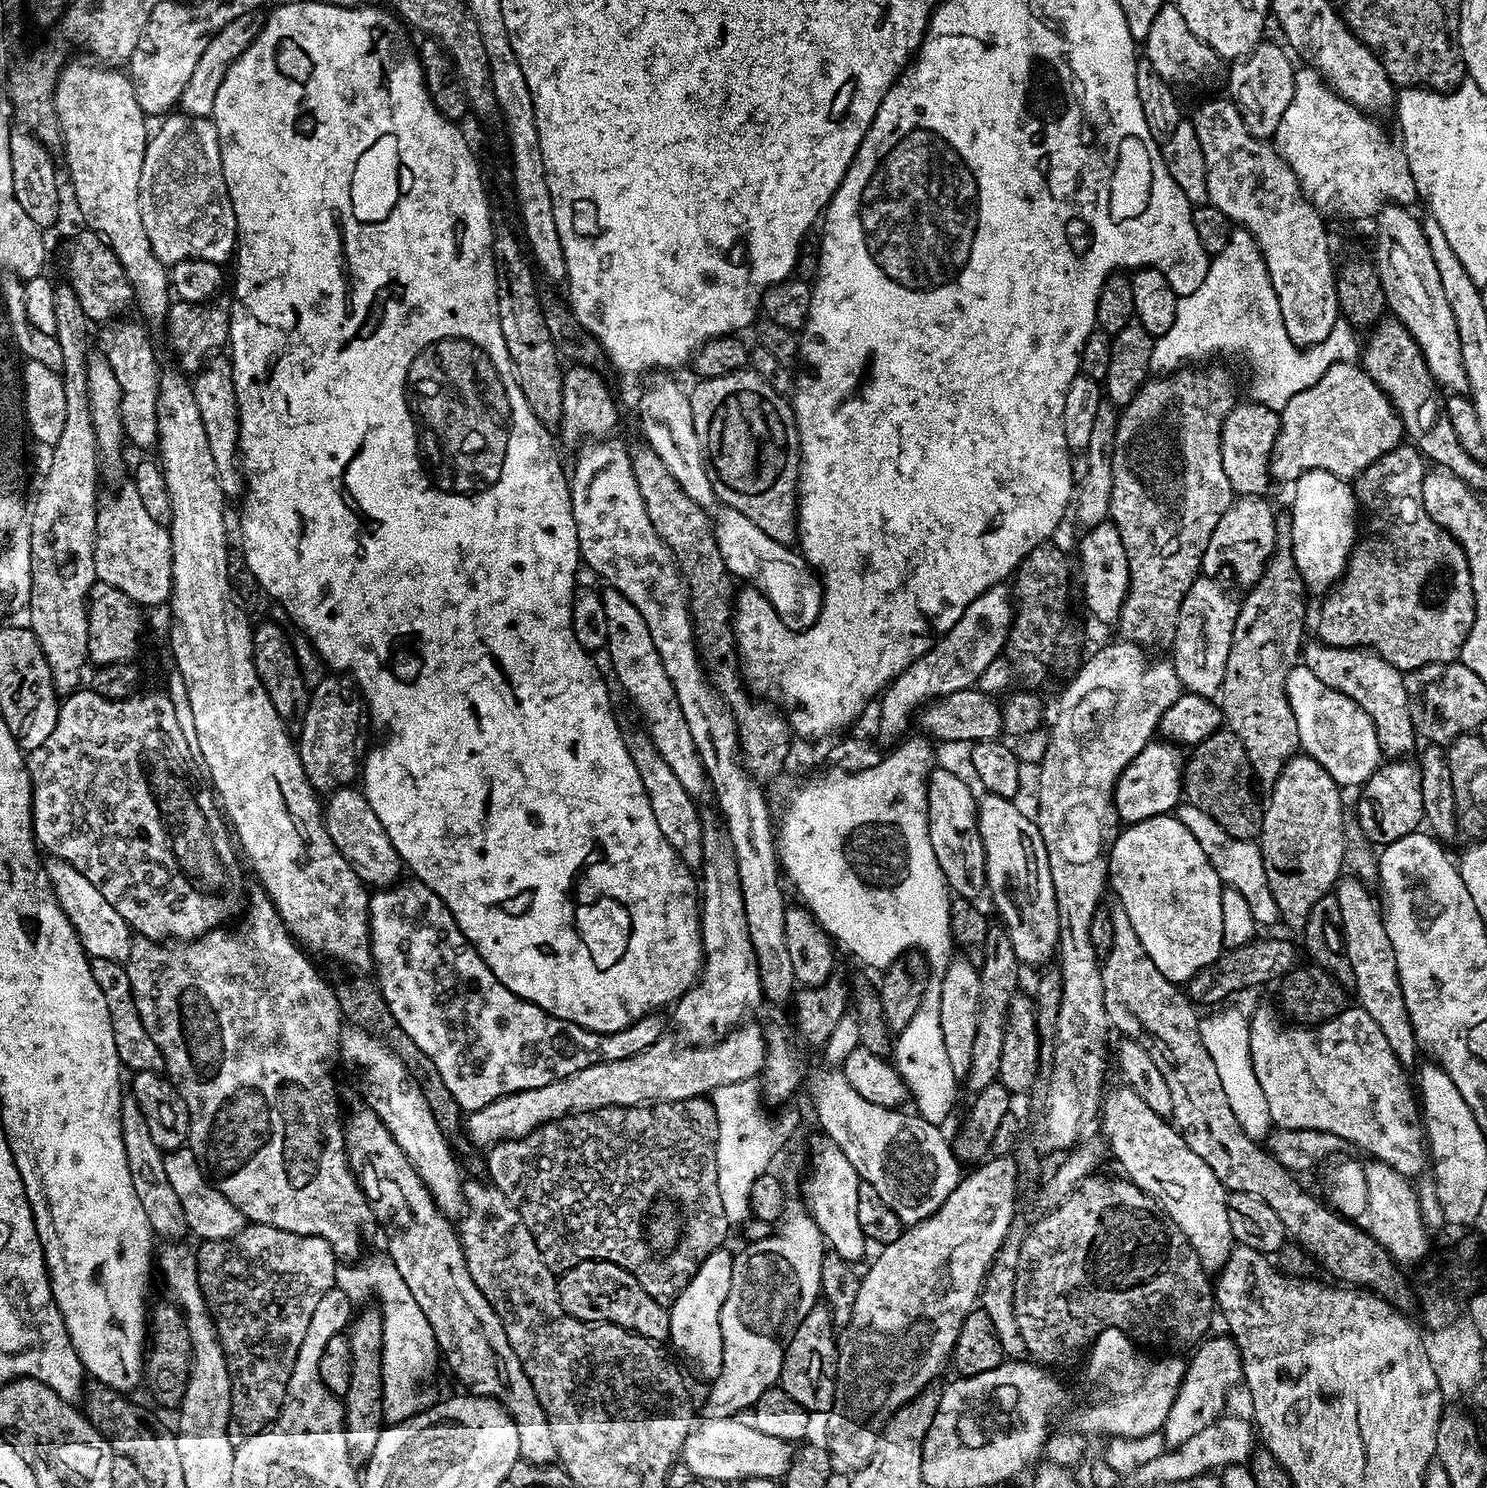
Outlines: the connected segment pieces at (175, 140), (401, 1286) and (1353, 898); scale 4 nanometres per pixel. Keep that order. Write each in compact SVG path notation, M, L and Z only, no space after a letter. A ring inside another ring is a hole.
M172 114L163 121L160 129L151 133L148 145L144 151L142 162L142 174L140 175L140 209L142 210L142 226L146 226L146 238L150 238L150 246L154 254L165 266L171 266L183 260L205 260L211 264L227 265L233 259L238 247L236 239L236 219L234 218L234 206L230 202L230 194L226 190L226 178L222 174L222 154L218 146L218 130L215 124L207 116L190 116L187 114Z
M386 1252L366 1256L355 1262L337 1265L335 1284L354 1306L363 1305L372 1292L379 1300L377 1303L383 1314L383 1416L387 1425L397 1424L421 1411L421 1385L433 1374L436 1364L439 1365L440 1351L433 1327L415 1301L414 1294L407 1289L392 1257Z
M1352 874L1345 875L1337 883L1334 894L1338 898L1338 906L1342 910L1342 931L1346 958L1350 958L1350 970L1354 970L1356 986L1354 996L1359 1007L1363 1008L1374 1022L1386 1034L1386 1042L1405 1066L1415 1065L1418 1045L1412 1023L1406 1010L1406 1002L1402 998L1402 986L1398 978L1398 966L1394 958L1394 946L1390 946L1390 934L1384 929L1384 913L1381 905L1372 898L1372 892L1365 881ZM1416 1060L1416 1061L1415 1061Z

